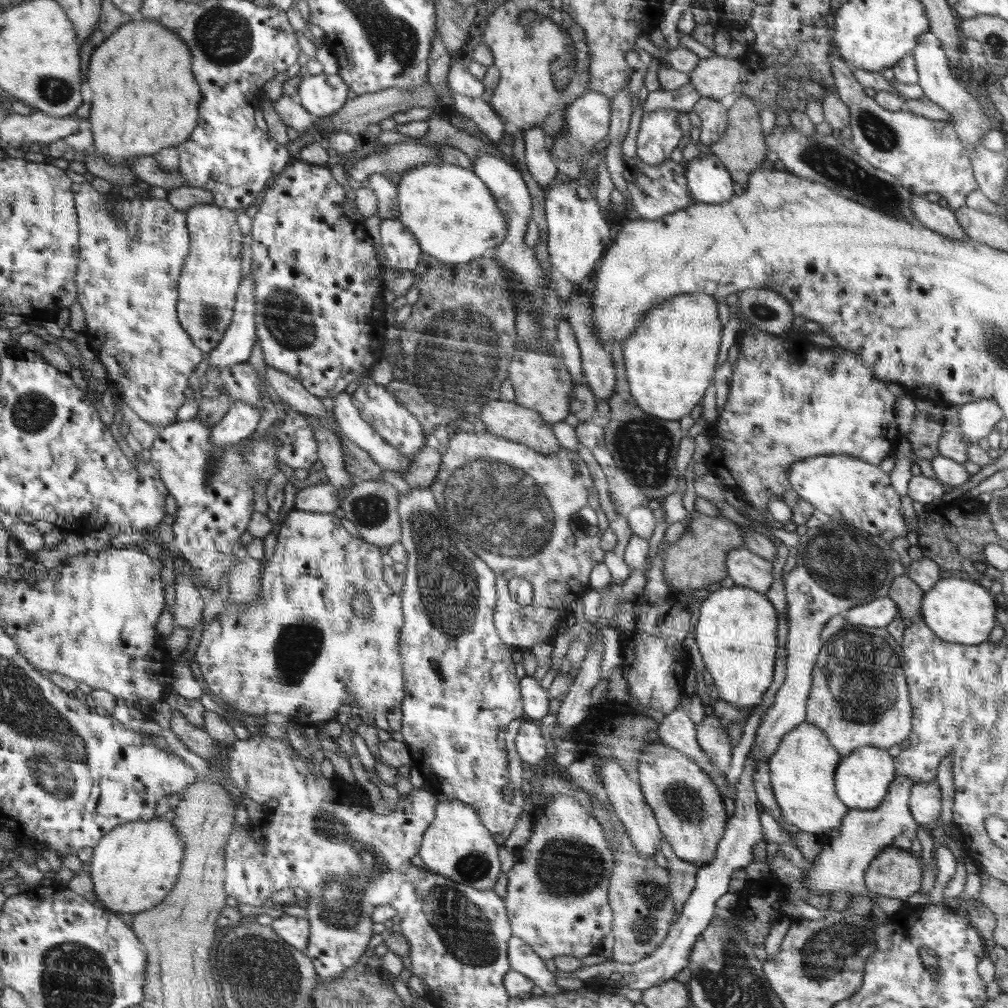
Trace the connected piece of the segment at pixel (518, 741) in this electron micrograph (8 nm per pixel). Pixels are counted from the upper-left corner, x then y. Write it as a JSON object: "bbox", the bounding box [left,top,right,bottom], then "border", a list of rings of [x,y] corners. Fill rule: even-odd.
{"bbox":[515,720,548,768],"border":[[[523,720],[515,739],[516,748],[523,762],[529,763],[532,768],[540,767],[540,760],[548,754],[546,740],[532,720]]]}

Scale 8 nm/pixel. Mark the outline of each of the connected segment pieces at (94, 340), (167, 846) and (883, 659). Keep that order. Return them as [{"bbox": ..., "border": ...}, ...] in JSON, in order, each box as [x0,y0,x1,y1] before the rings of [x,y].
[{"bbox":[73,182,204,428],"border":[[[86,182],[74,183],[73,193],[77,197],[77,210],[78,210],[78,222],[81,223],[81,262],[78,265],[77,285],[79,286],[78,302],[81,304],[84,314],[86,315],[85,334],[90,340],[92,350],[96,355],[96,360],[103,364],[105,374],[108,376],[108,380],[113,384],[115,388],[120,390],[121,396],[124,402],[142,419],[150,424],[157,426],[158,428],[164,428],[170,426],[177,421],[176,411],[182,404],[184,404],[184,390],[188,388],[188,378],[190,374],[194,372],[194,368],[204,360],[204,354],[202,350],[199,350],[192,343],[190,335],[180,326],[180,321],[177,317],[177,286],[178,279],[182,272],[182,265],[184,259],[188,256],[189,251],[189,230],[186,230],[186,214],[182,210],[177,210],[172,204],[168,203],[165,199],[156,198],[156,200],[139,200],[138,204],[130,204],[130,212],[122,210],[122,198],[116,198],[112,193],[107,195],[108,206],[106,210],[102,212],[102,194],[96,192],[90,184]]]},{"bbox":[89,818,184,915],"border":[[[164,818],[119,825],[101,838],[89,862],[97,904],[115,914],[136,915],[154,908],[172,890],[183,856],[184,843],[174,824]]]},{"bbox":[806,625,912,756],"border":[[[845,625],[821,645],[806,722],[820,727],[841,756],[865,746],[889,749],[911,733],[912,705],[901,662],[903,650],[887,628]]]}]

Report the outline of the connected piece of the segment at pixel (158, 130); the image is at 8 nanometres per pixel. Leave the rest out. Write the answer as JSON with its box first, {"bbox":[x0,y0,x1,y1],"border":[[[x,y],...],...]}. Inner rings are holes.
{"bbox":[87,15,200,166],"border":[[[139,15],[121,24],[110,36],[94,47],[88,68],[88,84],[94,94],[87,120],[92,125],[92,151],[105,161],[129,166],[138,157],[152,157],[166,148],[174,148],[190,138],[198,122],[200,88],[192,76],[189,46],[159,22],[140,19]]]}

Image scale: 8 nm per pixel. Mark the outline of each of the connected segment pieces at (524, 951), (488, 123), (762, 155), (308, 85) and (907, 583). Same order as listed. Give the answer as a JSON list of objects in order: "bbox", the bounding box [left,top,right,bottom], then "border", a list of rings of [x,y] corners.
[{"bbox":[508,934,568,994],"border":[[[512,934],[508,942],[509,970],[515,970],[533,979],[533,982],[548,994],[568,991],[556,985],[556,976],[546,969],[543,958],[540,958],[524,940]]]},{"bbox":[451,94,505,144],"border":[[[451,94],[454,108],[463,117],[473,120],[482,137],[491,144],[504,143],[505,121],[483,99]]]},{"bbox":[709,96,768,189],"border":[[[746,96],[737,98],[736,102],[729,109],[730,126],[728,126],[726,136],[720,138],[720,142],[714,142],[714,146],[709,146],[710,151],[719,156],[729,169],[730,174],[733,175],[734,182],[740,184],[744,189],[748,186],[753,170],[761,167],[766,159],[766,153],[768,153],[759,118],[760,115],[750,98],[746,98]]]},{"bbox":[297,74,349,119],"border":[[[338,74],[309,75],[298,86],[297,97],[315,119],[332,115],[341,110],[349,99],[349,86]]]},{"bbox":[888,576,925,619],"border":[[[900,576],[894,578],[888,597],[898,606],[898,613],[901,619],[911,619],[916,615],[921,615],[922,599],[925,592],[920,590],[909,577]]]}]

